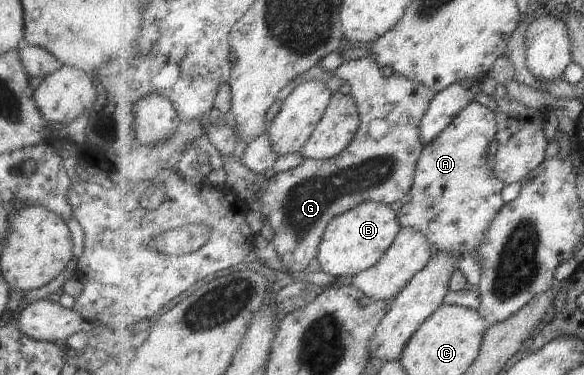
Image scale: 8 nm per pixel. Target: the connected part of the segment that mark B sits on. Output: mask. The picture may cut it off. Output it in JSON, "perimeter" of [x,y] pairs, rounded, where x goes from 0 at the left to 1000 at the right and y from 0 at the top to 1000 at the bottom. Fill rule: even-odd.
{"perimeter":[[[639,536],[618,541],[563,595],[545,675],[546,704],[555,725],[574,741],[587,736],[604,744],[658,691],[659,675],[683,632],[687,608],[682,568],[668,547]]]}

